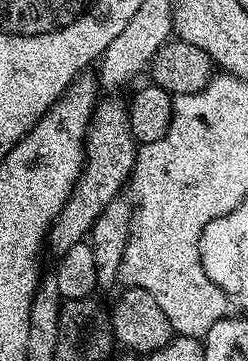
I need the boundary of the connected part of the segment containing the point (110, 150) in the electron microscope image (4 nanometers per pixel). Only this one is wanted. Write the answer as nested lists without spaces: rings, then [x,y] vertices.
[[[105,97],[101,99],[96,106],[94,121],[89,126],[88,134],[85,138],[85,166],[79,179],[71,192],[70,200],[64,205],[62,212],[52,223],[49,230],[49,241],[60,244],[63,251],[68,250],[68,242],[71,240],[73,244],[85,241],[89,237],[92,226],[99,220],[100,214],[117,199],[121,193],[120,190],[129,183],[133,168],[138,161],[138,143],[133,136],[133,130],[130,128],[128,109],[125,105],[118,106],[117,102],[110,99],[113,97]]]

